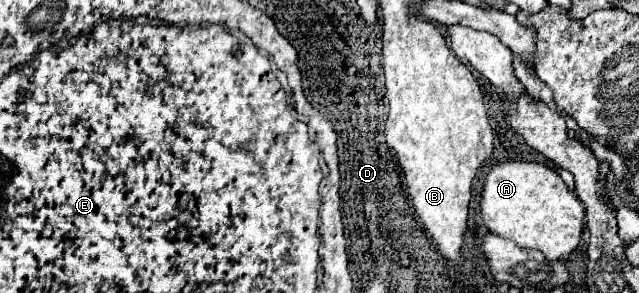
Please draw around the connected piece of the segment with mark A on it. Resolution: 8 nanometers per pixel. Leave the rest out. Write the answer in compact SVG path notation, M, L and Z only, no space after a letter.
M538 162L496 164L484 178L480 214L490 232L522 248L540 250L546 260L568 256L580 244L586 226L586 212L578 196L566 188L556 170Z

